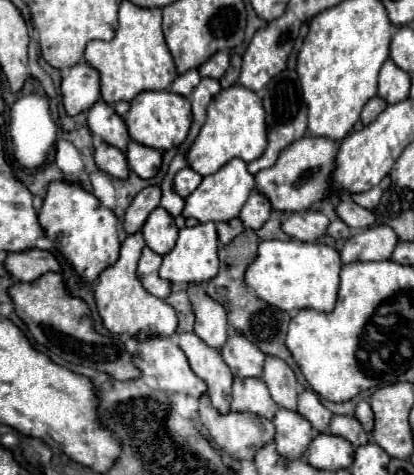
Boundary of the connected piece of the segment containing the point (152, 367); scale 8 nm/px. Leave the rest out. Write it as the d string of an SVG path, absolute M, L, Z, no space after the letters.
M137 336L125 340L127 350L133 354L133 362L143 372L143 376L155 378L157 386L167 392L183 392L189 396L199 398L203 392L207 392L207 384L191 372L191 366L187 364L187 356L183 356L183 350L179 344L175 344L175 336L149 336L147 340L139 340Z

